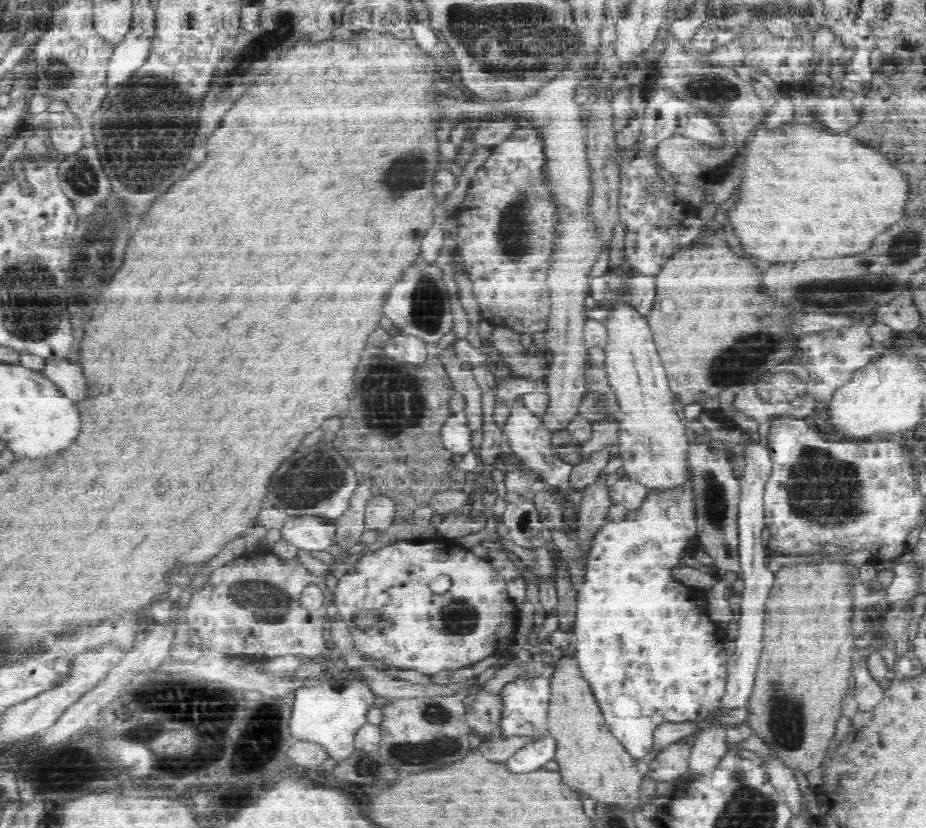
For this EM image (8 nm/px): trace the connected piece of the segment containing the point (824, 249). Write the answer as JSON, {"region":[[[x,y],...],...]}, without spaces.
{"region":[[[804,123],[800,124],[786,124],[772,130],[772,134],[766,129],[760,130],[756,134],[756,138],[752,140],[750,144],[750,150],[748,150],[748,160],[746,160],[748,168],[746,168],[746,176],[744,176],[744,196],[740,200],[740,204],[730,212],[730,218],[734,222],[734,228],[736,228],[736,234],[742,238],[742,244],[744,248],[752,254],[752,256],[758,256],[758,258],[764,258],[764,260],[770,260],[770,262],[796,262],[796,260],[808,260],[808,258],[834,258],[834,256],[850,256],[850,254],[860,254],[864,250],[868,250],[872,246],[872,240],[876,236],[880,236],[882,232],[888,230],[888,226],[892,226],[894,222],[898,222],[902,216],[904,216],[904,208],[906,208],[906,202],[910,198],[910,184],[908,180],[904,180],[904,172],[902,167],[900,170],[896,168],[896,164],[891,162],[891,159],[884,156],[882,152],[878,152],[876,148],[868,146],[868,144],[862,144],[858,138],[854,138],[852,135],[846,133],[836,133],[833,131],[825,131],[812,129],[806,126]]]}

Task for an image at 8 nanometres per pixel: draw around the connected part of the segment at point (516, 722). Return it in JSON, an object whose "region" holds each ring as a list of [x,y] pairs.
{"region":[[[542,676],[516,679],[502,690],[505,709],[502,717],[504,736],[532,736],[548,733],[551,681]]]}

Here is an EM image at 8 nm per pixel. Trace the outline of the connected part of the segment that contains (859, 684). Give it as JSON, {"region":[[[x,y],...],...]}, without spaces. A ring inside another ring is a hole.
{"region":[[[860,658],[855,663],[853,676],[854,686],[852,690],[852,696],[858,703],[858,710],[860,712],[868,712],[878,706],[882,702],[884,690],[878,681],[872,678],[872,675],[868,672],[866,659]]]}

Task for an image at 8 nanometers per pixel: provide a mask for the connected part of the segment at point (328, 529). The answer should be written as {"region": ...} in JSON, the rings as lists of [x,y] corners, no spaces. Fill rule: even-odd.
{"region":[[[288,516],[281,536],[298,549],[326,551],[335,542],[338,523],[320,516]]]}

